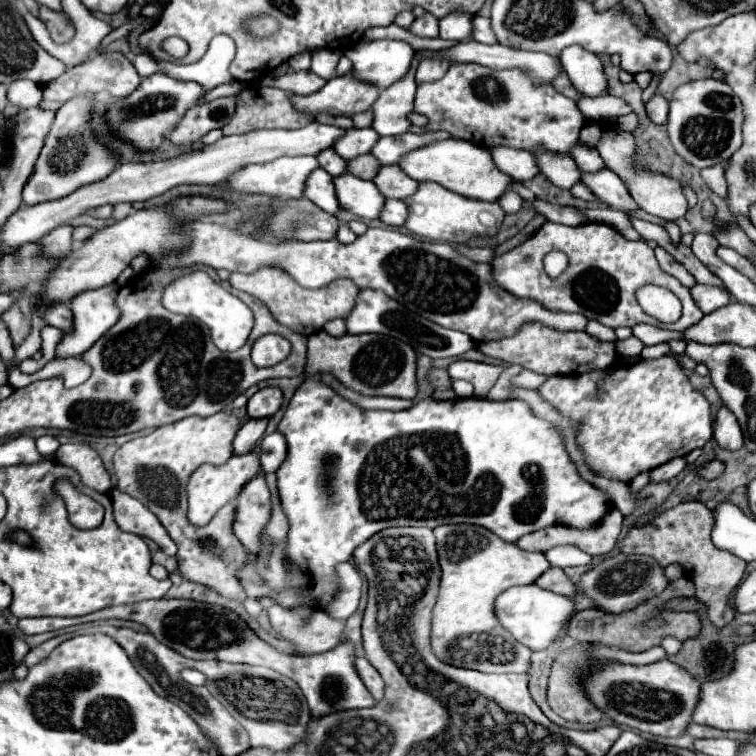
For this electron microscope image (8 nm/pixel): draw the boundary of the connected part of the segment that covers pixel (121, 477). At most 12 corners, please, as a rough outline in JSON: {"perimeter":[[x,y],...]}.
{"perimeter":[[225,411],[185,417],[115,451],[119,489],[177,543],[177,573],[245,601],[235,509],[187,519],[187,481],[223,465]]}

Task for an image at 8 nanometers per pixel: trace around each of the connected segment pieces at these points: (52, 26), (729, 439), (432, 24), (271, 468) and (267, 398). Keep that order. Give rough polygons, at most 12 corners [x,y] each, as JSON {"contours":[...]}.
{"contours":[[[39,7],[39,19],[45,23],[55,43],[73,39],[75,29],[61,13]],[[727,407],[713,421],[713,439],[721,449],[743,447],[741,427]],[[425,13],[411,31],[419,37],[439,37],[439,21]],[[275,431],[261,441],[263,473],[275,473],[287,457],[287,441]],[[277,387],[259,389],[247,403],[251,419],[273,417],[283,403]]]}

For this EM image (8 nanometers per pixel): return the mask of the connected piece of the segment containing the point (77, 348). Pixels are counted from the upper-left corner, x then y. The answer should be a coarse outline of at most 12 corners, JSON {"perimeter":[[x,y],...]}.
{"perimeter":[[119,283],[71,303],[73,331],[55,357],[85,353],[119,321]]}

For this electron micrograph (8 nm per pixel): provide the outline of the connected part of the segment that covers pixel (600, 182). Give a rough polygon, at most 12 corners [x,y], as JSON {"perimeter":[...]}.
{"perimeter":[[609,169],[583,183],[609,207],[637,211],[625,183]]}

